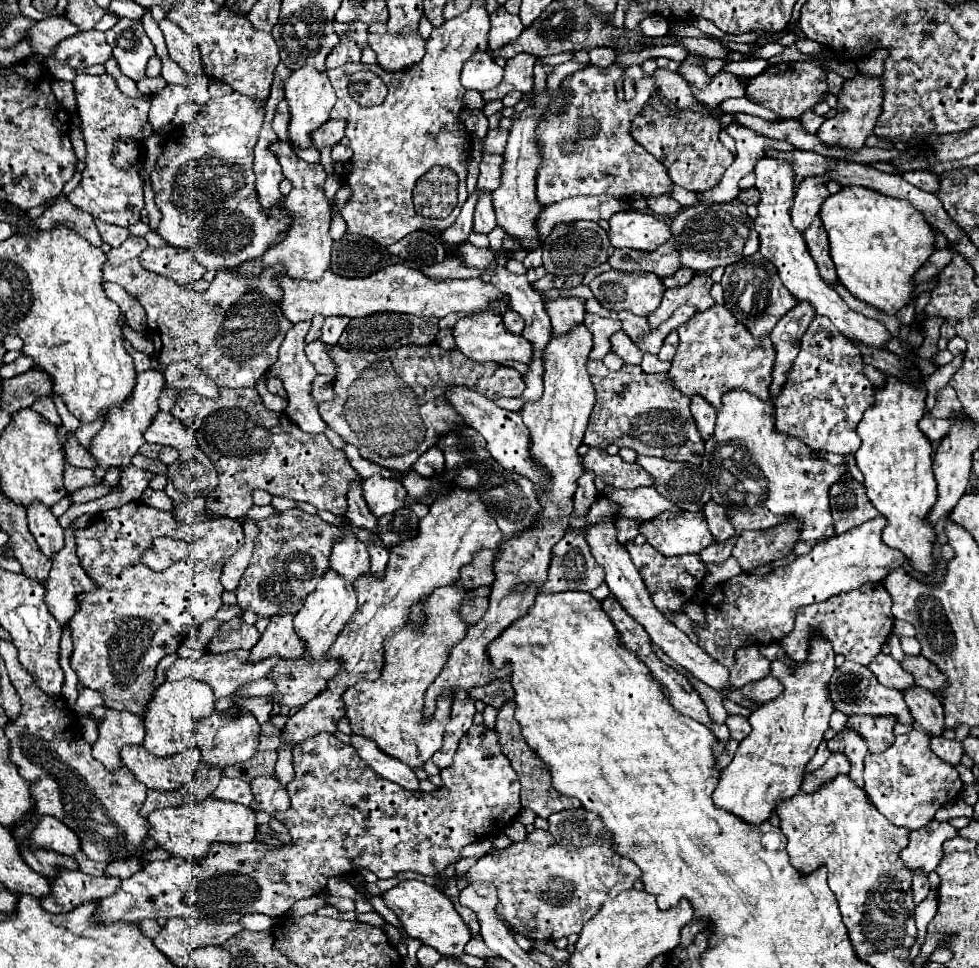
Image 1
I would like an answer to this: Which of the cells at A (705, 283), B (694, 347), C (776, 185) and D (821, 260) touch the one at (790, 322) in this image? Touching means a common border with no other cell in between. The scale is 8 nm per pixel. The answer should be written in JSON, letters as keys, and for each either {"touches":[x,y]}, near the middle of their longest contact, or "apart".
{"A":"apart","B":{"touches":[773,365]},"C":{"touches":[810,305]},"D":"apart"}

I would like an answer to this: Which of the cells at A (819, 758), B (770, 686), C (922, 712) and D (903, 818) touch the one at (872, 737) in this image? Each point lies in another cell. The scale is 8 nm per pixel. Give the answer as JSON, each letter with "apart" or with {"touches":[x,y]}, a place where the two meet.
{"A":"apart","B":"apart","C":"apart","D":{"touches":[884,750]}}

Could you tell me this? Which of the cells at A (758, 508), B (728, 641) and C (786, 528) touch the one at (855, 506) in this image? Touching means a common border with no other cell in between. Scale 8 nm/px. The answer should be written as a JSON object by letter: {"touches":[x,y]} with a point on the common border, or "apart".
{"A":{"touches":[830,504]},"B":{"touches":[857,526]},"C":"apart"}

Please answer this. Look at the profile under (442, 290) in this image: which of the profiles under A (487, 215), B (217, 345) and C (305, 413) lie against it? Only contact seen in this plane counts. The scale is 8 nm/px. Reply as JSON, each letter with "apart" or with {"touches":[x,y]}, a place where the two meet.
{"A":"apart","B":{"touches":[282,298]},"C":{"touches":[301,321]}}

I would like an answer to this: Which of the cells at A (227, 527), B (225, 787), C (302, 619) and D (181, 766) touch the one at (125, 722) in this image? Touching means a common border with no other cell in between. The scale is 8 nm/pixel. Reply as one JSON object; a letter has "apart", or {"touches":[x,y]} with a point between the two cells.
{"A":{"touches":[126,711]},"B":"apart","C":"apart","D":{"touches":[122,748]}}

